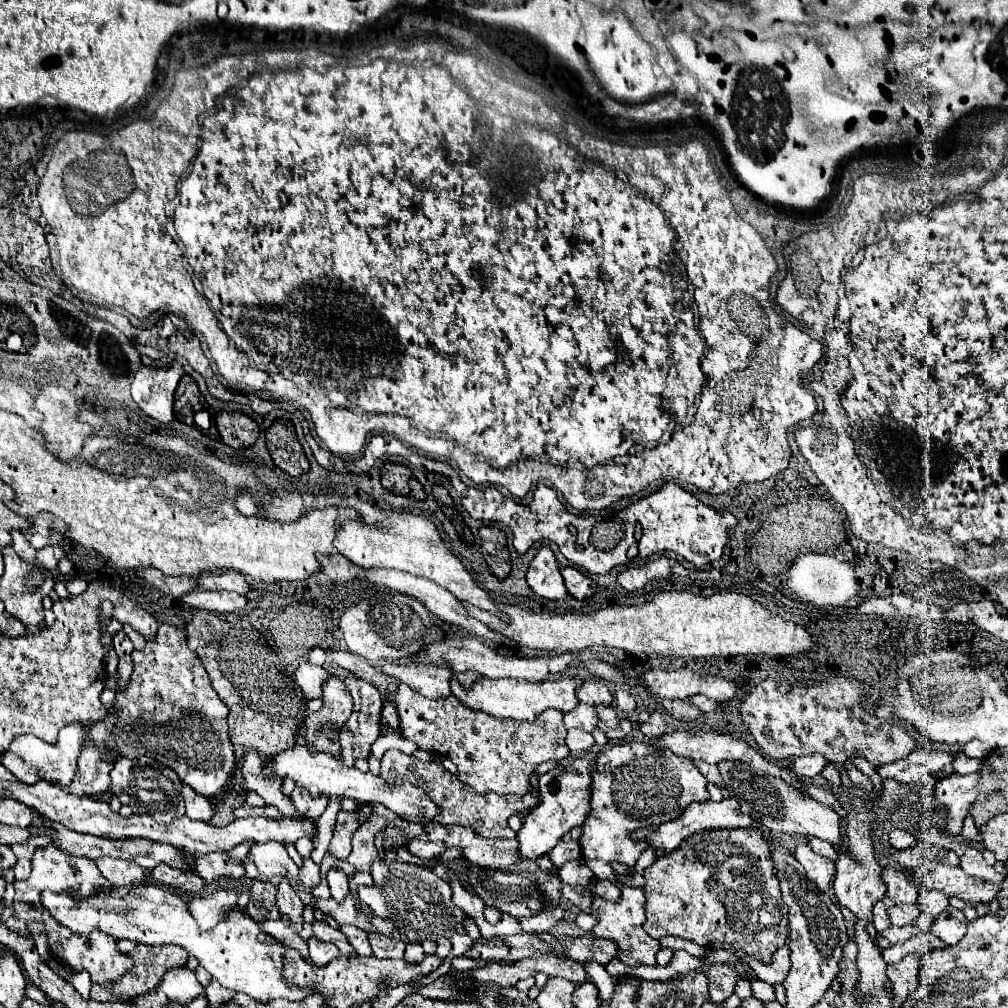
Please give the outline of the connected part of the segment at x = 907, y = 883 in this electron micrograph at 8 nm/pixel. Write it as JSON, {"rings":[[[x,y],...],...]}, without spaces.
{"rings":[[[884,867],[882,869],[882,881],[888,887],[888,897],[894,903],[916,903],[918,899],[918,891],[916,891],[916,883],[902,873],[900,869],[894,867]]]}

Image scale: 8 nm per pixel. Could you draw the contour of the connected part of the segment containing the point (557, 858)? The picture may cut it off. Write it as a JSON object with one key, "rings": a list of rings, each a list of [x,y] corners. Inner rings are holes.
{"rings":[[[560,841],[560,843],[550,851],[550,859],[552,859],[552,863],[556,865],[556,869],[560,869],[562,863],[572,861],[572,859],[578,859],[578,857],[580,857],[580,845],[578,845],[578,841],[568,841],[568,843]]]}

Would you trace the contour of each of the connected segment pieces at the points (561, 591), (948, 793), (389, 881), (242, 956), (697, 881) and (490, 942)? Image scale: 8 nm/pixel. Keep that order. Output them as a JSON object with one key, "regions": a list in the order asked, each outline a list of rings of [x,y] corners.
{"regions":[[[[542,547],[536,553],[536,557],[528,567],[526,581],[536,595],[546,599],[564,599],[568,593],[564,587],[564,579],[560,575],[556,557],[550,547]]],[[[950,773],[942,777],[936,785],[936,809],[946,817],[942,831],[958,835],[962,823],[968,815],[968,807],[976,801],[978,795],[978,773],[958,775]]],[[[376,861],[370,865],[370,873],[374,883],[372,885],[360,885],[358,897],[362,903],[370,905],[370,909],[380,917],[390,917],[390,923],[394,923],[394,929],[400,929],[398,933],[404,933],[410,937],[410,941],[424,941],[424,939],[438,939],[438,937],[450,937],[452,933],[462,933],[462,921],[466,913],[458,909],[452,903],[452,891],[450,885],[434,875],[432,871],[420,867],[420,865],[388,865],[386,861]]],[[[154,885],[142,887],[114,887],[114,891],[102,891],[88,899],[74,899],[72,893],[42,893],[42,905],[50,915],[72,933],[88,935],[94,929],[104,931],[116,939],[130,939],[148,947],[158,945],[180,945],[188,955],[196,957],[198,963],[216,979],[220,985],[246,993],[256,1001],[270,1003],[280,997],[300,1001],[310,995],[308,989],[286,985],[282,979],[282,955],[284,945],[272,935],[258,929],[258,925],[244,913],[230,909],[224,919],[210,931],[200,931],[194,921],[188,903],[166,889]]],[[[716,829],[690,835],[674,853],[660,857],[644,871],[644,931],[654,939],[678,935],[708,949],[744,949],[750,957],[770,965],[774,951],[788,939],[788,907],[780,897],[778,879],[768,859],[768,845],[760,829]]],[[[502,937],[474,941],[464,953],[464,957],[480,961],[500,961],[502,957],[506,957],[506,941],[502,941]]]]}

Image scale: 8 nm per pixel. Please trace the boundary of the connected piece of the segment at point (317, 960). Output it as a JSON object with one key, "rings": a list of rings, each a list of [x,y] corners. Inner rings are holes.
{"rings":[[[310,937],[310,939],[308,939],[308,951],[310,951],[312,963],[318,965],[318,967],[326,965],[328,961],[332,961],[334,957],[340,955],[340,951],[338,951],[336,945],[326,943],[326,941],[318,941],[316,937]]]}

